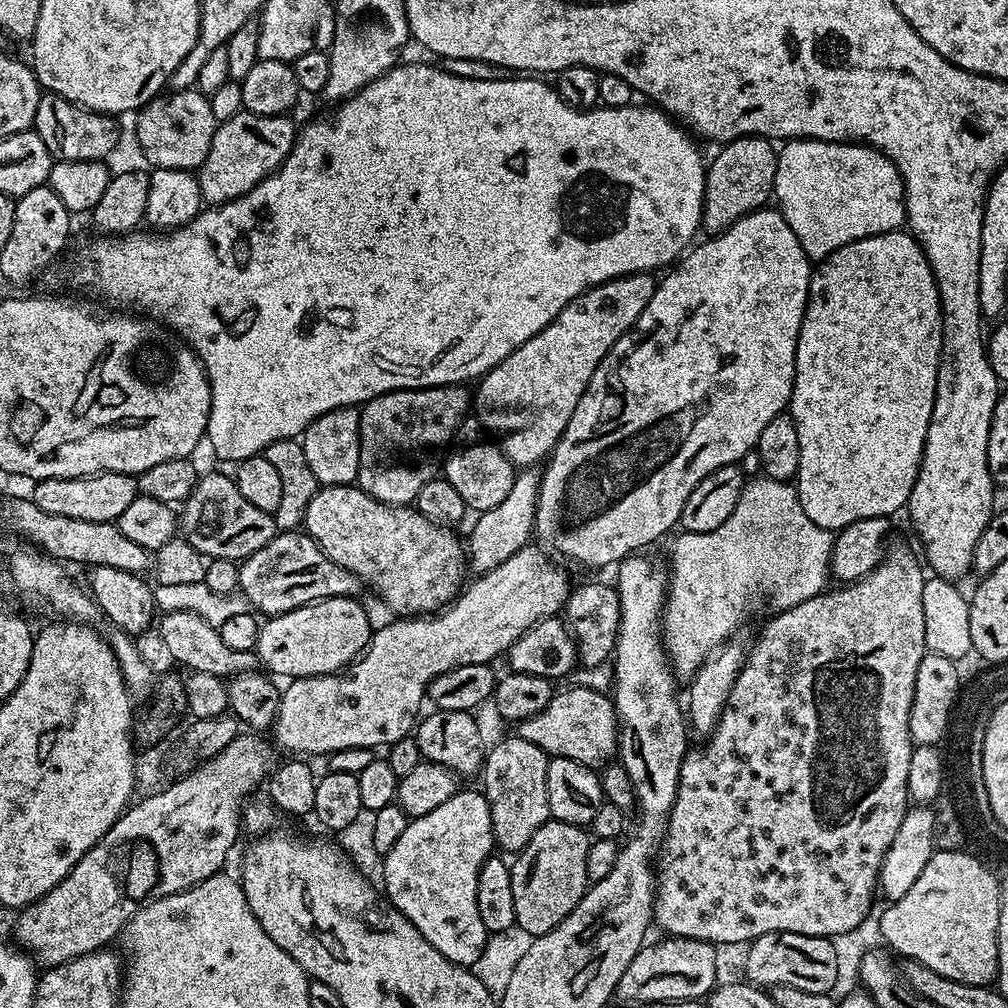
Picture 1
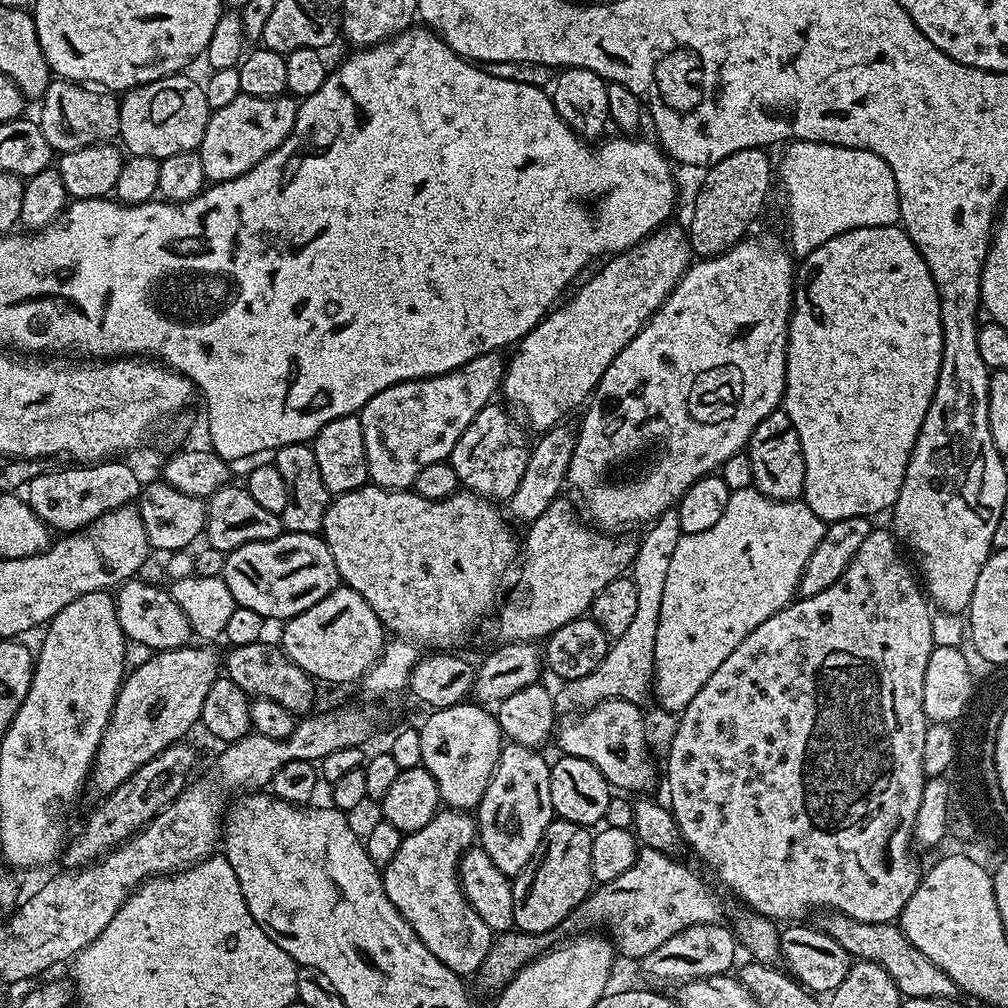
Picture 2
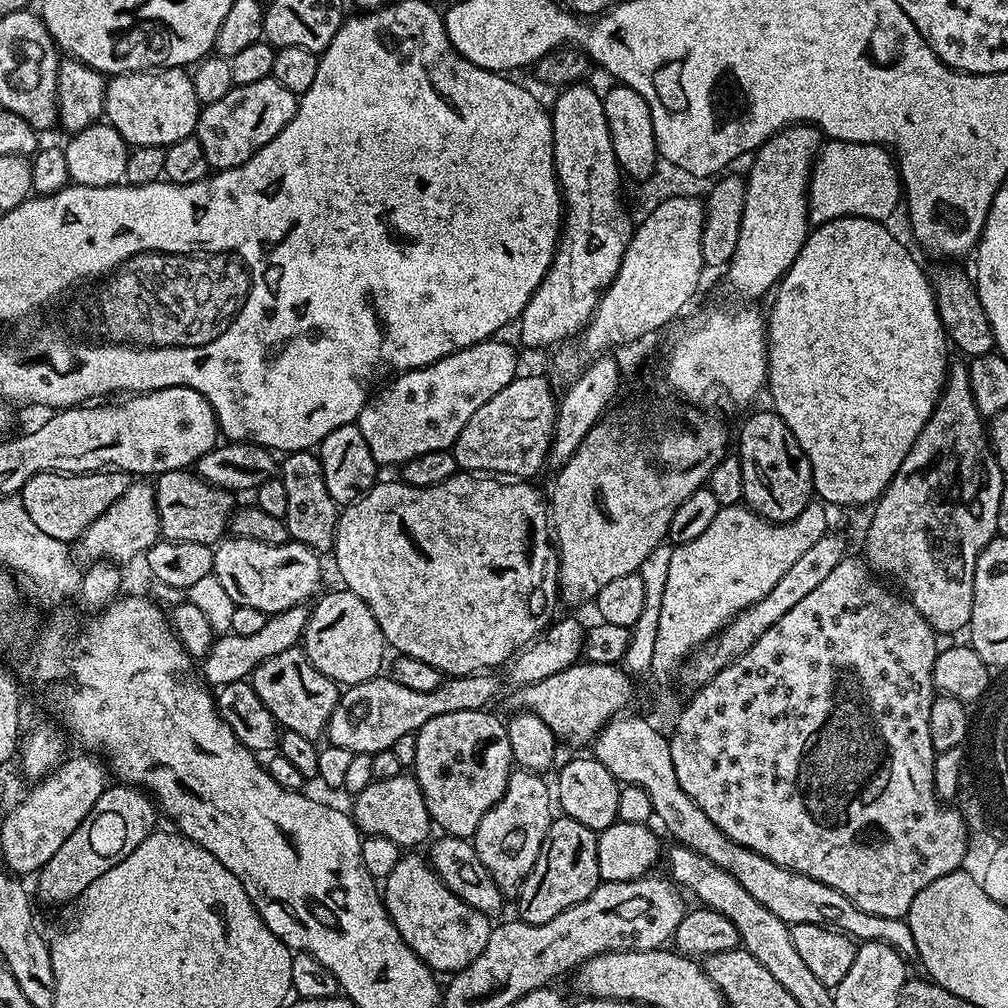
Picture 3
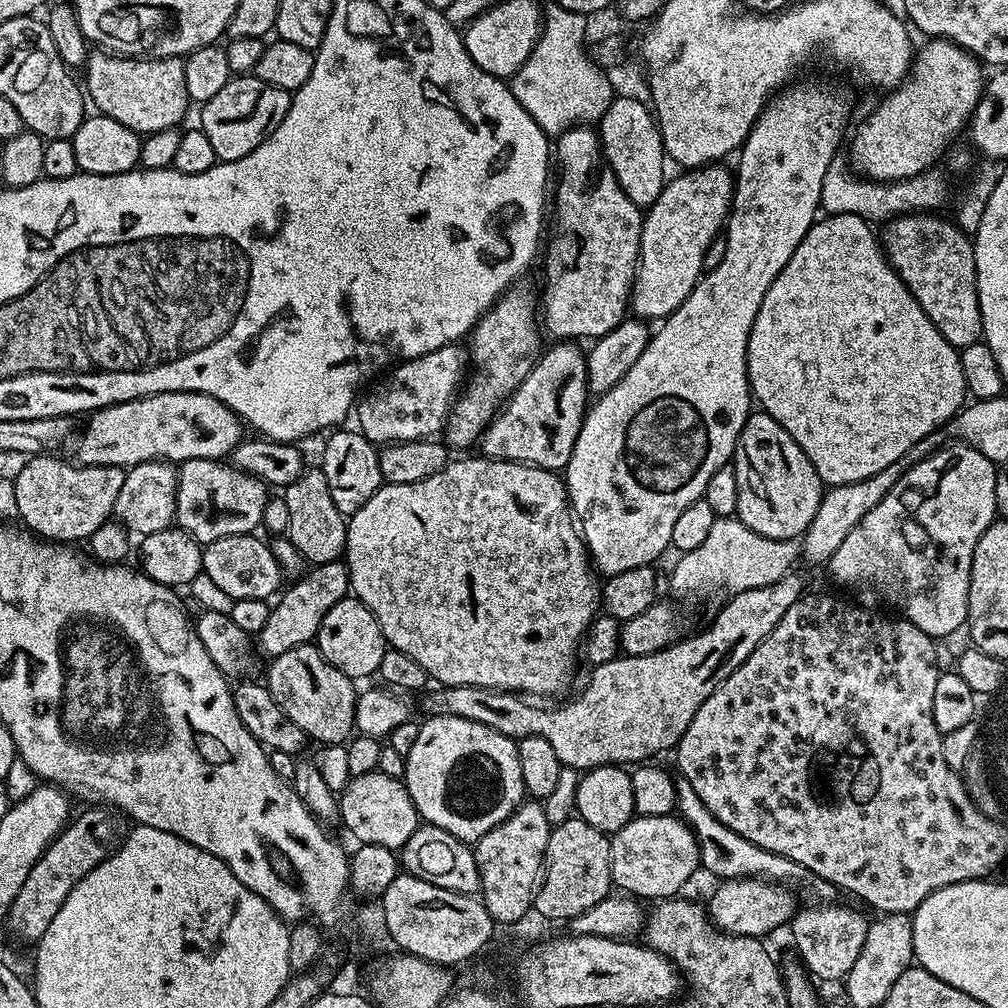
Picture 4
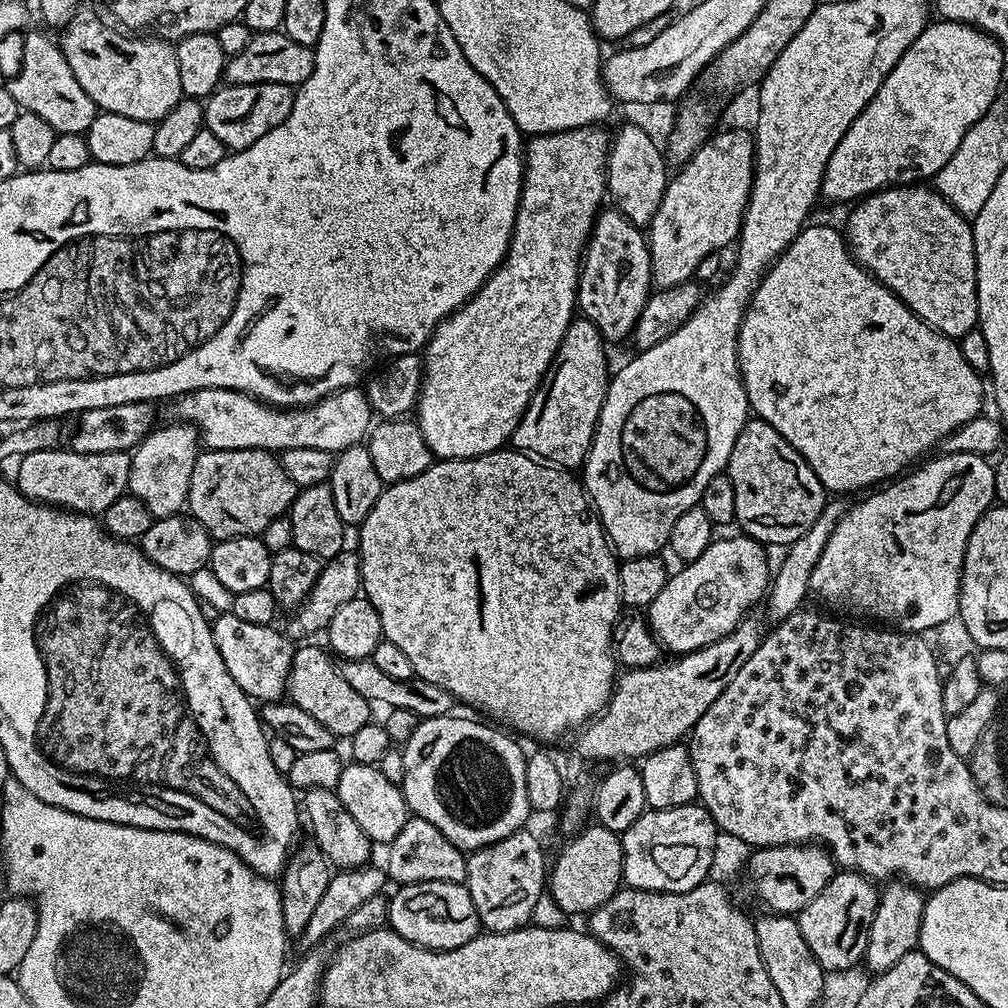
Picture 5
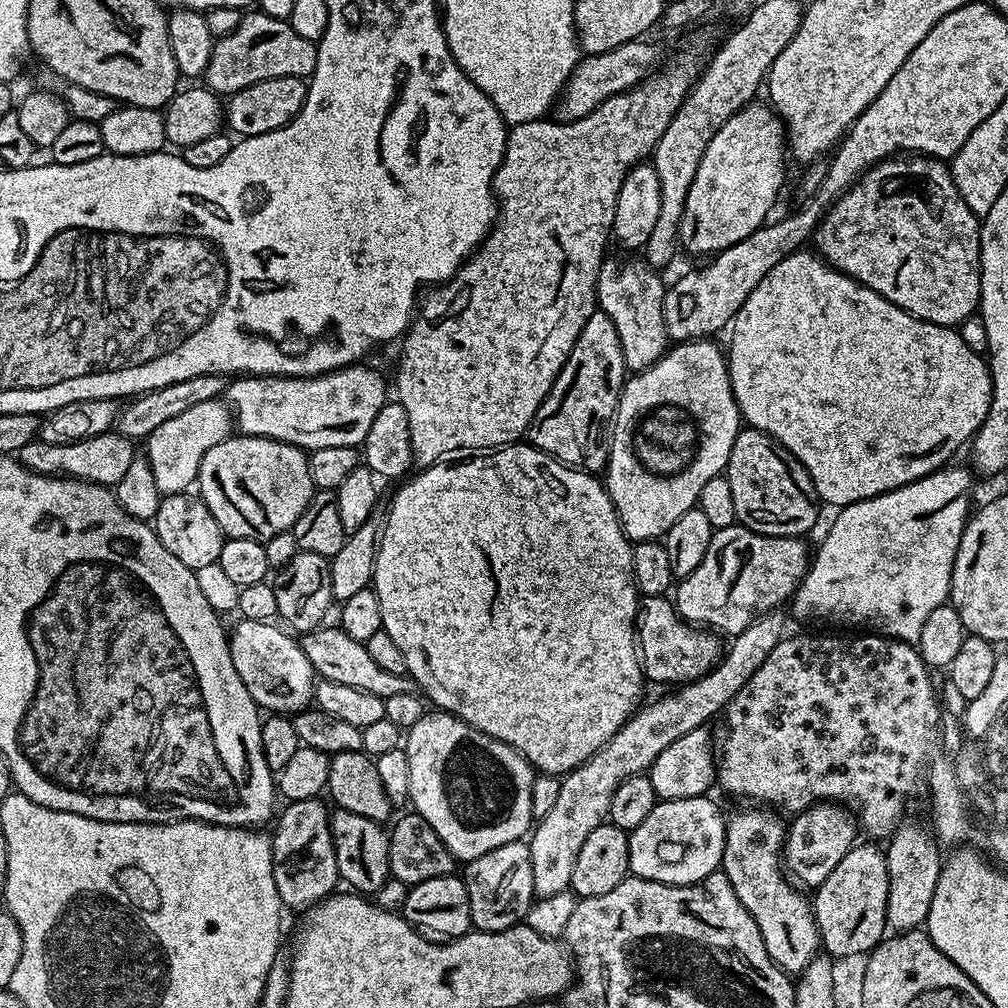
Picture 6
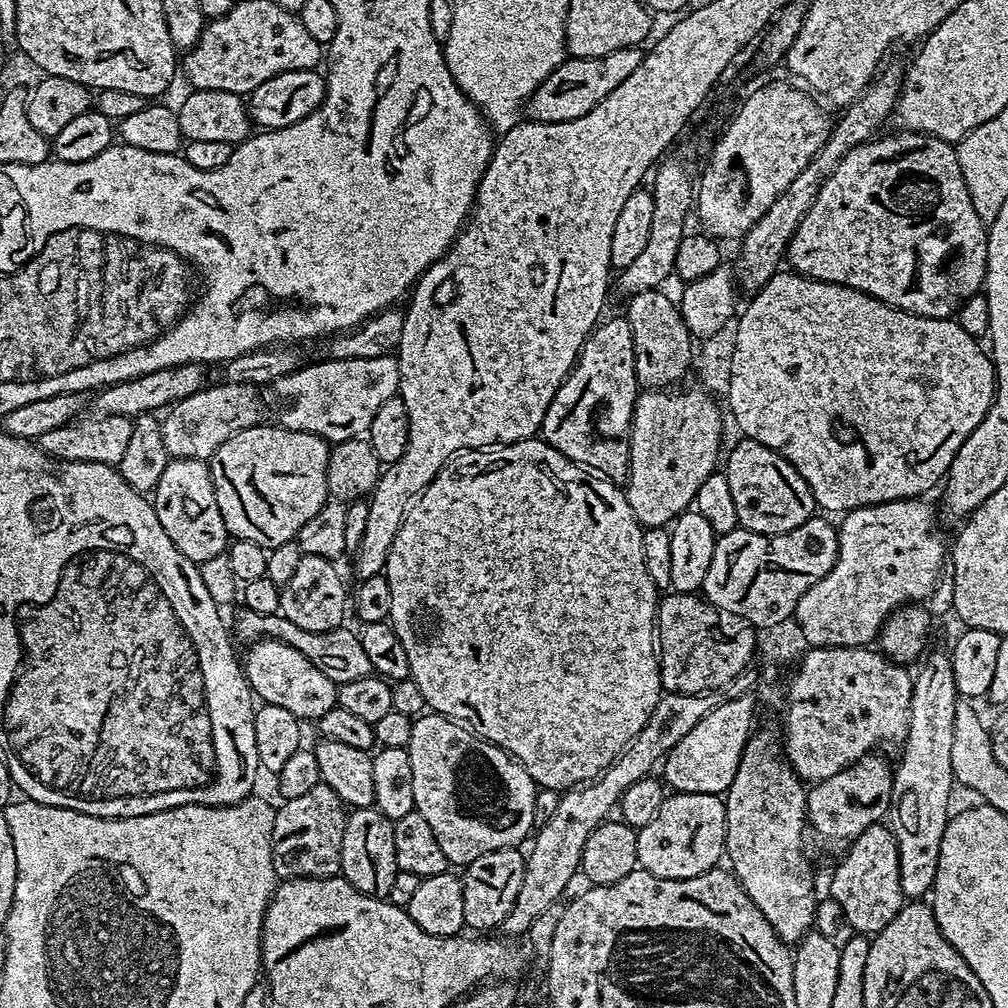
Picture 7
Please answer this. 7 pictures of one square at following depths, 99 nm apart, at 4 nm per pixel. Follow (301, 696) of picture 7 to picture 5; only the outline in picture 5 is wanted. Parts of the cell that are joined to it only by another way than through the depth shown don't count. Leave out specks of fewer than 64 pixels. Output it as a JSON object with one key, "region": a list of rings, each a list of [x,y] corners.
{"region":[[[231,611],[217,615],[211,621],[214,642],[226,670],[234,682],[249,698],[256,702],[276,702],[287,693],[288,675],[292,665],[293,641],[283,631],[275,632],[272,626],[253,626],[251,622],[242,622]]]}

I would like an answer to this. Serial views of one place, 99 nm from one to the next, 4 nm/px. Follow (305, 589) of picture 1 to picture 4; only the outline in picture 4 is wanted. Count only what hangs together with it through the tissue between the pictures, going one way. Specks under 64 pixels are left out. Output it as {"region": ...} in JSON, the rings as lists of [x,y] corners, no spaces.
{"region":[[[256,534],[227,536],[203,545],[203,573],[209,575],[211,581],[223,593],[228,594],[232,601],[241,600],[242,598],[268,600],[281,591],[282,573],[278,562],[274,558],[271,547],[265,541],[263,544],[258,537],[259,535]]]}

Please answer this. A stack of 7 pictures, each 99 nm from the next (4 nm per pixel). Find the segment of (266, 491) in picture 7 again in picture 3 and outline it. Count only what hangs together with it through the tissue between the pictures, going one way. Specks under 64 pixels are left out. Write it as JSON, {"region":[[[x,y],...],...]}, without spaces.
{"region":[[[192,470],[163,472],[161,476],[155,477],[154,487],[163,539],[215,545],[229,531],[234,511],[234,496],[225,488],[207,484]]]}

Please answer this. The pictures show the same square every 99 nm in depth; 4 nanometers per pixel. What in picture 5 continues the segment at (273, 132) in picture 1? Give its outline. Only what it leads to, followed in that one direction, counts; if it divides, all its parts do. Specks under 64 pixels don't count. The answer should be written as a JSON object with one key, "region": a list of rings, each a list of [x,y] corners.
{"region":[[[266,82],[265,84],[228,84],[207,97],[203,127],[208,128],[232,152],[254,146],[262,134],[270,134],[274,126],[286,122],[292,109],[294,88],[290,84]]]}

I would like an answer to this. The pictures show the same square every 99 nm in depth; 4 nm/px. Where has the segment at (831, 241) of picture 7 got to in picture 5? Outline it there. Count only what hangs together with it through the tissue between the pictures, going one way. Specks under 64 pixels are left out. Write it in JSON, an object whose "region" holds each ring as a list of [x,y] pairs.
{"region":[[[913,182],[899,186],[889,186],[873,192],[872,195],[864,197],[851,209],[848,216],[848,228],[846,227],[846,243],[852,253],[865,270],[868,271],[880,284],[885,284],[902,303],[911,310],[918,318],[922,318],[928,325],[943,336],[959,338],[965,336],[967,332],[973,331],[978,324],[978,298],[976,297],[976,255],[974,254],[974,238],[972,237],[971,223],[959,212],[950,206],[938,193],[935,187],[923,188],[923,183]]]}

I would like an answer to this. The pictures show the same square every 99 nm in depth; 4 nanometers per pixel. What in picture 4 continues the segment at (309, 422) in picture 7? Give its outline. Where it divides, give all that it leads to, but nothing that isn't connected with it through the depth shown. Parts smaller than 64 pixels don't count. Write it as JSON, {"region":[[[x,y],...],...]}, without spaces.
{"region":[[[163,392],[153,396],[144,396],[140,400],[127,400],[121,404],[112,404],[109,408],[97,408],[87,417],[88,425],[80,437],[77,435],[75,459],[81,464],[106,466],[113,464],[129,469],[134,464],[147,460],[167,460],[183,462],[185,460],[218,460],[231,457],[232,451],[245,439],[246,425],[230,406],[218,402],[218,398],[201,392]]]}

